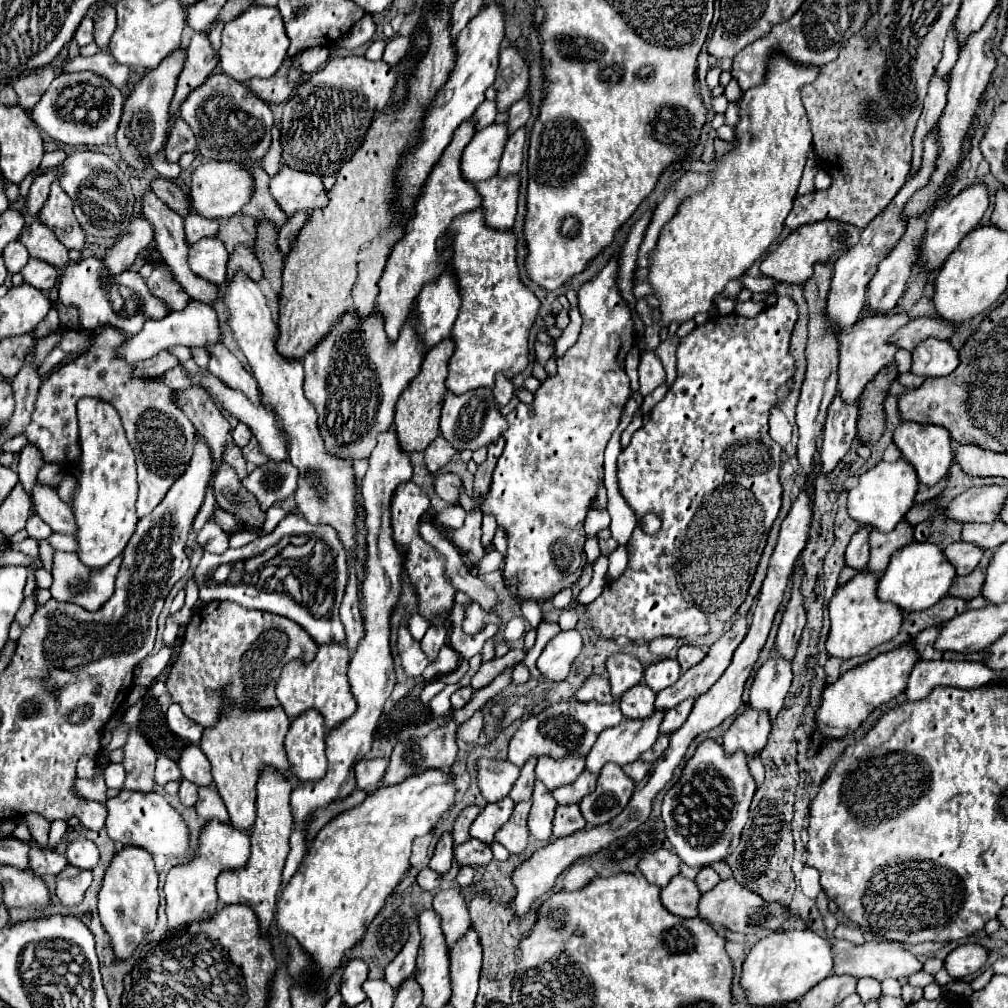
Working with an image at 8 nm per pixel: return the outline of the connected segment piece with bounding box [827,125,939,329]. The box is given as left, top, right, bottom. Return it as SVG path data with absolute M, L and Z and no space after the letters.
M937 125L931 133L927 133L927 137L923 141L923 161L921 161L919 171L911 173L911 177L907 179L903 189L893 197L891 205L887 205L887 209L883 213L879 213L879 217L875 217L875 221L871 221L871 225L867 225L863 229L859 243L835 261L831 291L829 291L829 297L827 297L827 315L831 317L831 321L837 329L845 327L845 325L853 325L859 319L859 313L865 305L867 285L869 285L871 277L875 275L879 261L883 261L883 257L887 257L887 253L891 253L891 249L903 237L903 233L905 233L905 229L903 229L903 209L905 209L907 201L919 189L923 189L923 185L927 185L927 181L931 181L931 173L935 173L935 157L939 157L939 127Z

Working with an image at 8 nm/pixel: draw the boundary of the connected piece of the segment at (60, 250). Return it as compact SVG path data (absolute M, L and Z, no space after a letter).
M39 219L33 221L21 233L19 241L27 247L29 255L35 257L35 259L47 261L47 263L61 267L61 269L65 269L65 265L69 263L69 251L65 249L65 245Z

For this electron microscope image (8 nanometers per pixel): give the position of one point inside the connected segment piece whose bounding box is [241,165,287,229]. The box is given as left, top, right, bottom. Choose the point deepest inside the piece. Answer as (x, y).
(262, 206)

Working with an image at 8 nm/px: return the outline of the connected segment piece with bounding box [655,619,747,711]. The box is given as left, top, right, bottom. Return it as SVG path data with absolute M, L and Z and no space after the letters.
M737 619L737 621L731 625L731 629L729 629L723 637L719 637L719 639L715 641L715 645L711 645L707 657L705 657L701 663L697 663L695 667L683 671L683 675L679 677L679 681L677 681L675 685L671 685L671 687L667 687L667 689L663 689L663 691L657 693L655 709L667 711L667 709L673 709L675 705L679 705L681 701L685 701L687 697L699 697L701 693L707 693L707 689L711 689L711 685L713 685L713 683L723 675L723 671L727 669L733 651L737 649L737 645L743 641L745 635L747 635L747 619Z

